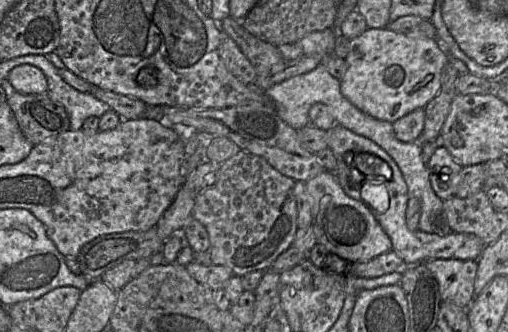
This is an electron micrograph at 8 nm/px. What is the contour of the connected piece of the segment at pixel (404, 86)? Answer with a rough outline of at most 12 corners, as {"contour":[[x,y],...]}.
{"contour":[[389,28],[350,39],[342,95],[393,123],[438,94],[448,56]]}

